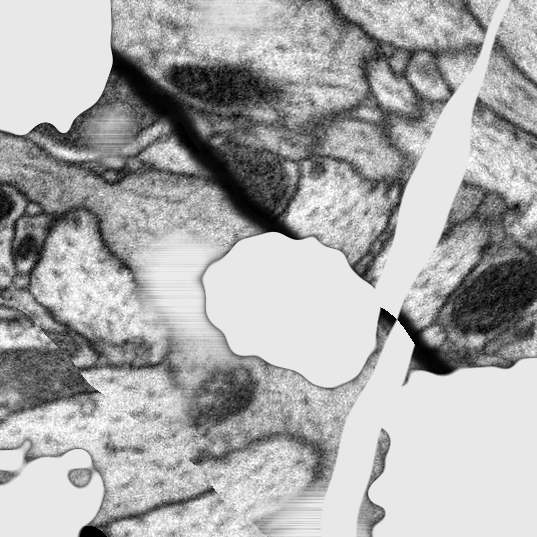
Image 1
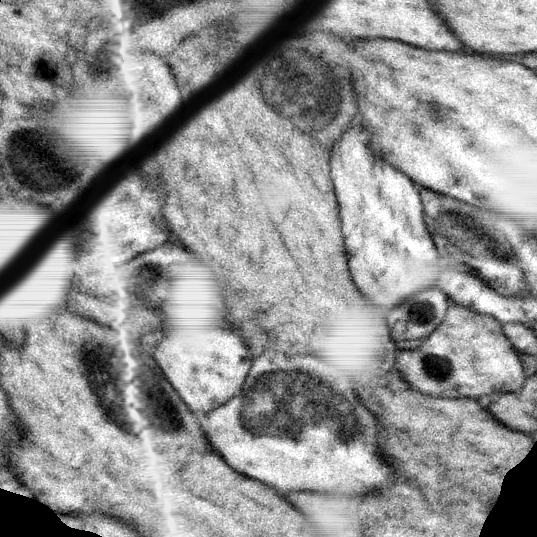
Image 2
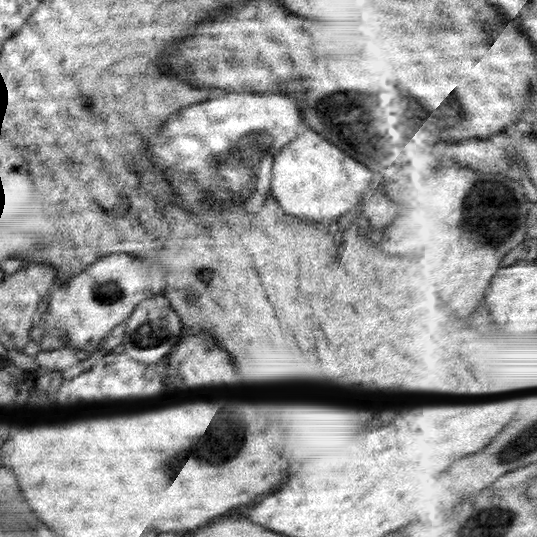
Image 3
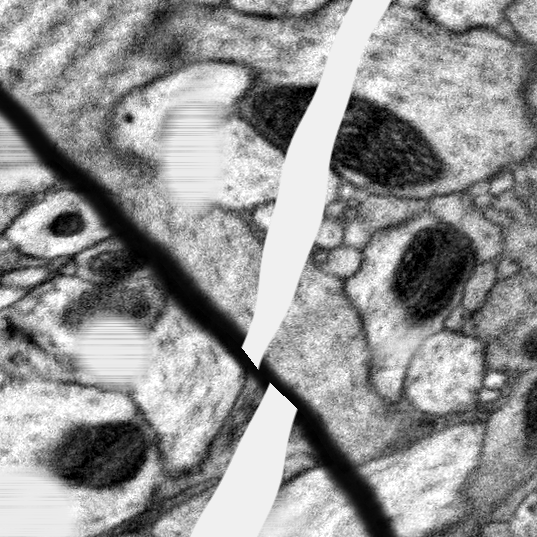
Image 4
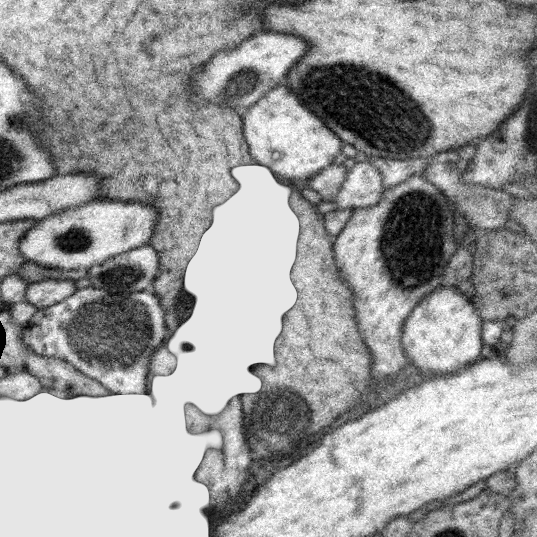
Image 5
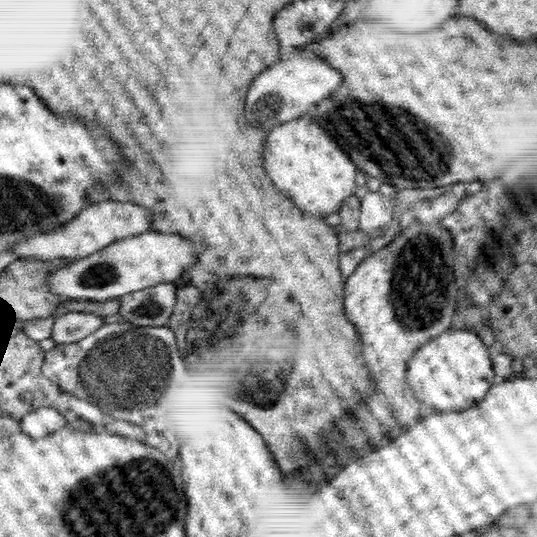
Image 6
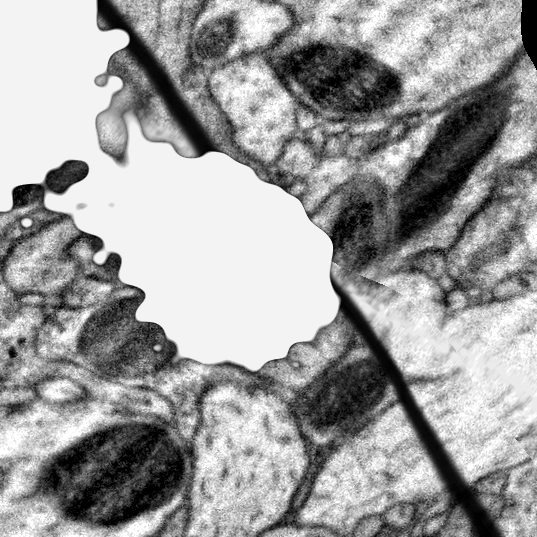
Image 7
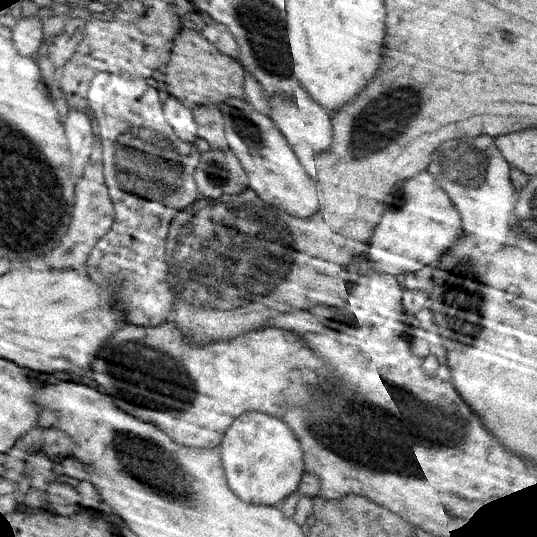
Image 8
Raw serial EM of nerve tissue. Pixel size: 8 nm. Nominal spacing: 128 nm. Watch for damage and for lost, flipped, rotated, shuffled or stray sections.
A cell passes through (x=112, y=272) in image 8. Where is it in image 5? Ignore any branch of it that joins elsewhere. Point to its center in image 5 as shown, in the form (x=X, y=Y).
(x=109, y=336)

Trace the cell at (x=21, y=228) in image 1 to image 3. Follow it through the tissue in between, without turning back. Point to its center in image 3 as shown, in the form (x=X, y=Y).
(x=154, y=329)

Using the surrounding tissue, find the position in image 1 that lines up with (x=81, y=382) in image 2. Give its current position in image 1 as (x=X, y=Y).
(x=306, y=81)

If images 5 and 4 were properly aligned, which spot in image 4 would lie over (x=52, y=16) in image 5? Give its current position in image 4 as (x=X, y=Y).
(x=23, y=35)

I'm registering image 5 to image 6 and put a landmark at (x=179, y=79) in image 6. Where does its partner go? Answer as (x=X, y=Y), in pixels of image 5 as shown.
(x=168, y=42)

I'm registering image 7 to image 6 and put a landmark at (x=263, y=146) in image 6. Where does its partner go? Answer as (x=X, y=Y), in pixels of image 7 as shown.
(x=199, y=93)

